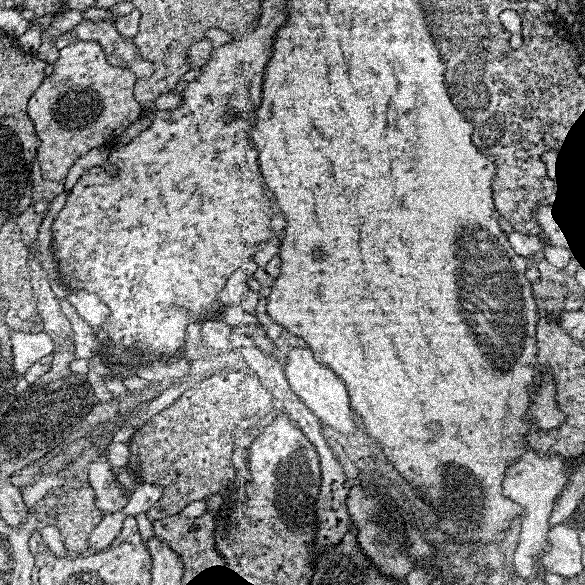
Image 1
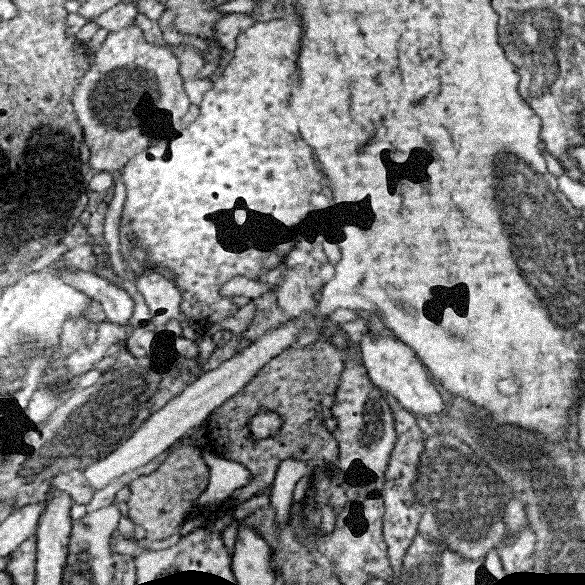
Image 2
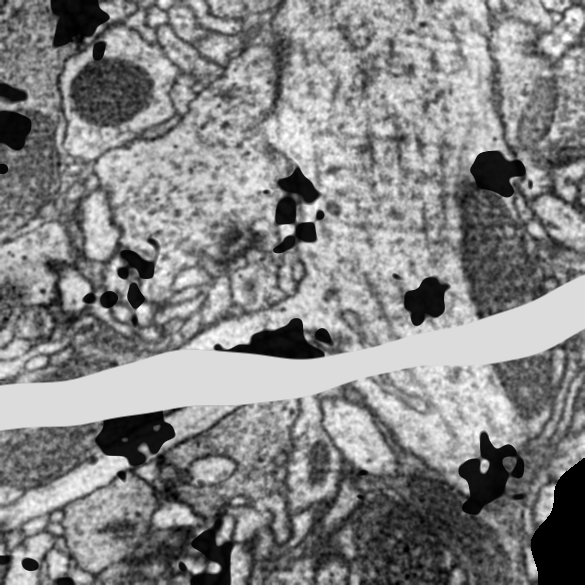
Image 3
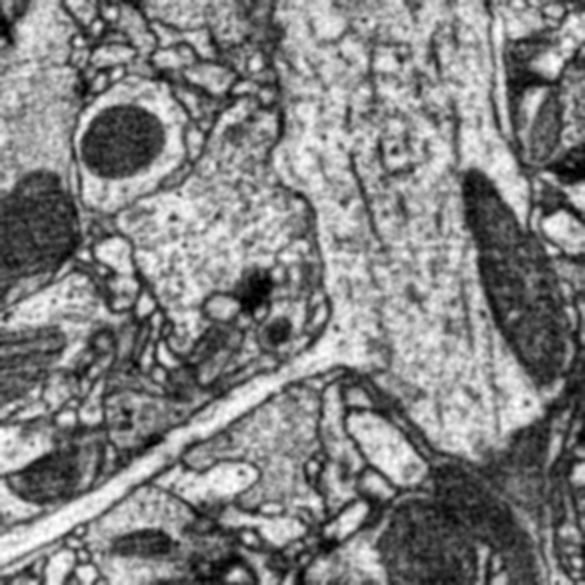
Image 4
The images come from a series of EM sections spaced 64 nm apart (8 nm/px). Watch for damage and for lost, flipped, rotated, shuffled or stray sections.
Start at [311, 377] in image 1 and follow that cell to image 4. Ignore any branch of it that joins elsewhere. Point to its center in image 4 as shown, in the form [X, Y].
[388, 450]

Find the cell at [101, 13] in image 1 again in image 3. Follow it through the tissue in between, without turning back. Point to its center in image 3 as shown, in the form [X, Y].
[158, 18]

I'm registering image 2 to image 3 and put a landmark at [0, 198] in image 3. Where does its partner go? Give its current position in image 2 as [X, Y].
[29, 223]

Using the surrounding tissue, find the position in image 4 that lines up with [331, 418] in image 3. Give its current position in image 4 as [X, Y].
[354, 423]

